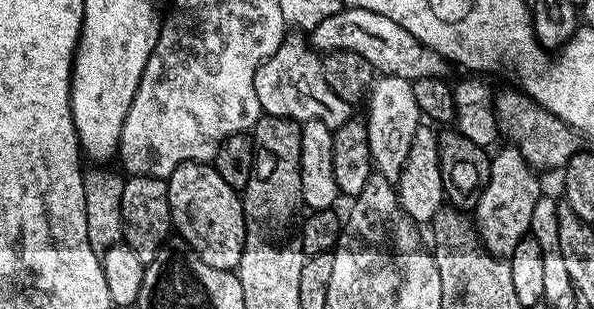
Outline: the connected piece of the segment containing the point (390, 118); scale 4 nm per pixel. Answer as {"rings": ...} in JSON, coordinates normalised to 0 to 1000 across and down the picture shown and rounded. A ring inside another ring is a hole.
{"rings":[[[652,239],[638,249],[620,294],[623,346],[613,366],[613,392],[623,469],[623,521],[635,560],[658,583],[675,570],[687,518],[687,479],[694,479],[694,440],[700,440],[700,414],[712,392],[690,269],[692,256]]]}

